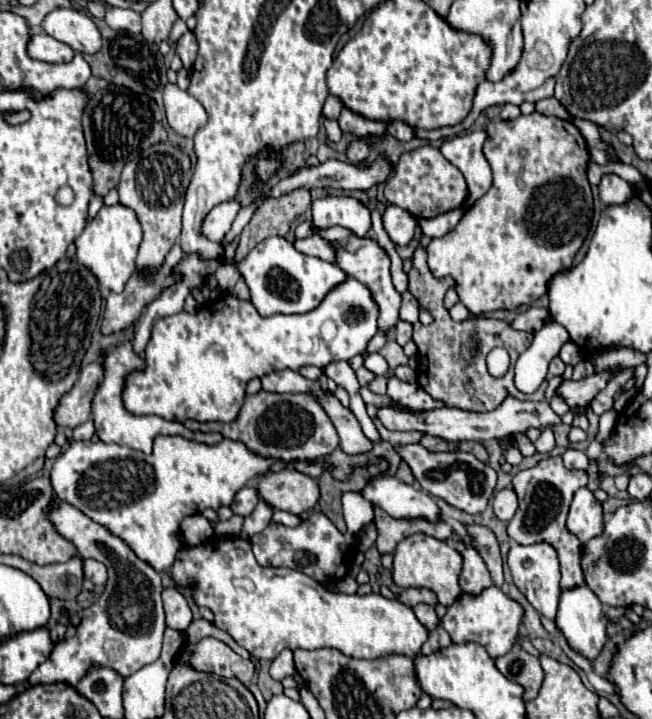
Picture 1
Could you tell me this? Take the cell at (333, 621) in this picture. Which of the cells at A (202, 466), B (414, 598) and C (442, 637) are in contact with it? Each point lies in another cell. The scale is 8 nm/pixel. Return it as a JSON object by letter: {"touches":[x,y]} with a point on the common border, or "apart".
{"A":{"touches":[175,558]},"B":{"touches":[396,600]},"C":{"touches":[424,642]}}

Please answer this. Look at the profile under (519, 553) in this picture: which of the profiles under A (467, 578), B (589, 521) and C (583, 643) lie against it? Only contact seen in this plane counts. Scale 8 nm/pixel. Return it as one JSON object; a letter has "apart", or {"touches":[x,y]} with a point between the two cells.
{"A":"apart","B":"apart","C":{"touches":[557,605]}}

